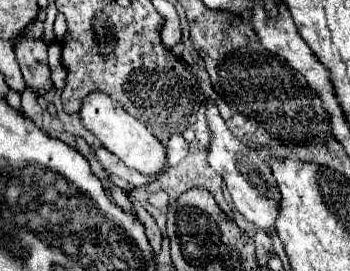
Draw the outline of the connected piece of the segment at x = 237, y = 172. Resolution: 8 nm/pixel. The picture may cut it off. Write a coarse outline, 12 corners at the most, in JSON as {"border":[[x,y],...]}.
{"border":[[207,101],[209,167],[263,231],[279,205],[267,149],[251,149]]}

